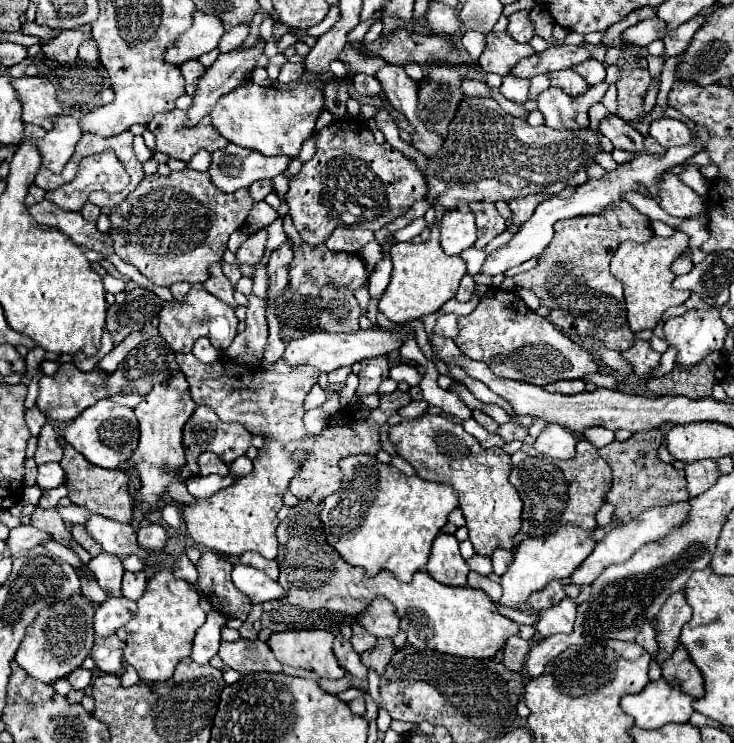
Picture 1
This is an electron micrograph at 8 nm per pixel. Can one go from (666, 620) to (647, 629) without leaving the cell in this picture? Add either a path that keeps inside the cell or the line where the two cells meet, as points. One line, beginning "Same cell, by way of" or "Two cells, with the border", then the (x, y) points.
Two cells, with the border (652, 623), (654, 630), (656, 630), (656, 642), (658, 642), (658, 652), (656, 652), (656, 656), (654, 656), (654, 659)

